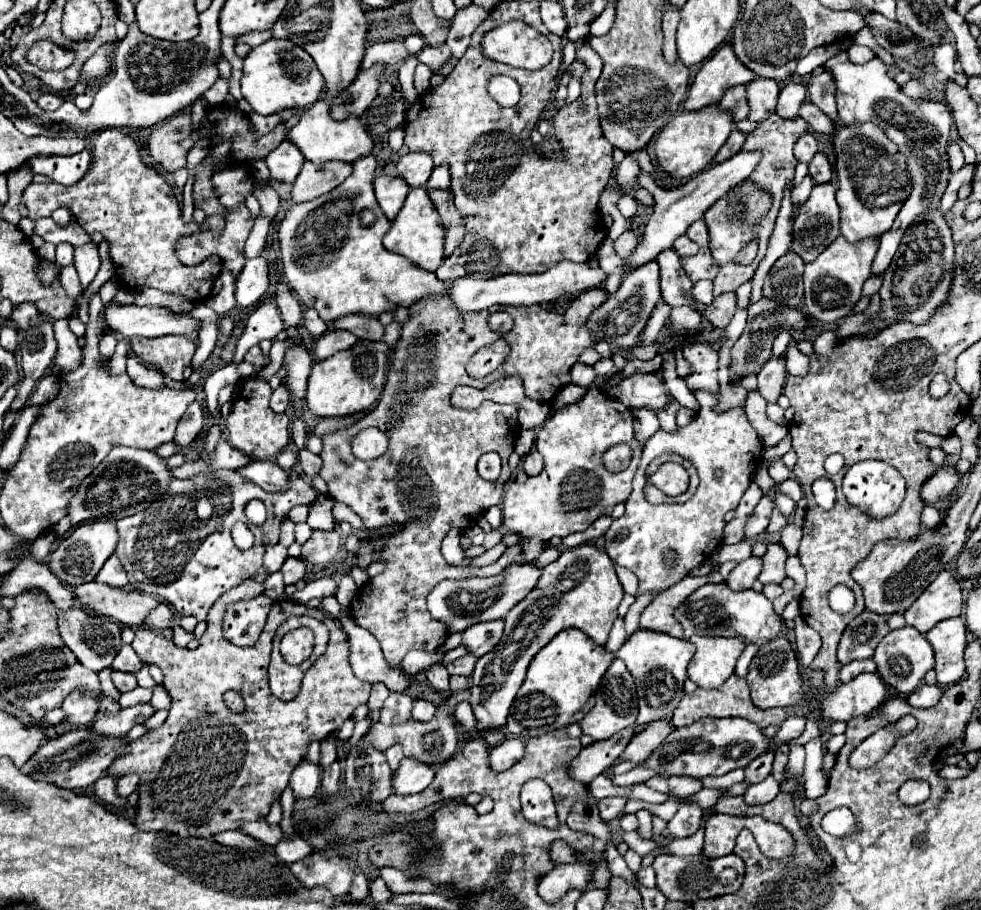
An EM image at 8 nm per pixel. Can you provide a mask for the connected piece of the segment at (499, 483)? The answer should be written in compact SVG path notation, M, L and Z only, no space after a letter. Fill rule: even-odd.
M448 296L418 300L414 308L408 308L410 318L402 324L402 334L392 350L390 370L388 370L386 386L384 386L378 406L370 414L366 414L362 420L358 420L350 430L338 430L338 432L322 436L324 448L320 452L320 458L324 460L324 466L320 468L320 476L326 480L330 488L328 494L334 500L350 506L362 518L366 528L382 528L394 522L406 524L406 530L398 530L384 544L380 560L386 564L386 568L384 572L380 572L376 578L370 580L370 596L368 596L368 584L366 584L366 598L364 598L364 586L362 586L356 594L356 600L352 600L350 604L350 614L354 622L366 628L380 642L386 662L394 668L400 666L408 650L436 650L438 646L444 644L448 636L446 624L430 618L430 612L426 608L426 596L438 582L466 580L474 576L486 578L486 576L494 576L502 572L510 562L524 562L520 544L508 547L498 561L482 568L452 566L446 560L442 560L442 554L440 554L442 538L452 528L468 528L490 506L502 504L504 484L512 478L508 456L514 452L514 442L520 434L518 406L500 406L494 402L482 402L476 410L460 410L450 404L450 396L456 386L484 388L492 380L496 380L496 378L480 378L480 380L470 378L466 374L466 362L478 348L488 346L503 337L488 328L488 318L500 309L500 306L492 306L475 312L460 312L456 310L456 306L450 302ZM370 426L382 428L382 432L390 436L390 446L386 454L382 454L382 458L374 458L366 462L366 460L354 458L350 450L350 442L354 434ZM486 452L498 452L502 458L502 476L496 482L488 482L480 478L480 474L476 472L476 462Z

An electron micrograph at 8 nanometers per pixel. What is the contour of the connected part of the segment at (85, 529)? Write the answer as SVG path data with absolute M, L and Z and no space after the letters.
M96 520L92 524L80 524L66 538L60 540L58 548L50 554L48 568L66 586L78 586L78 584L90 582L96 578L96 574L104 566L104 562L114 554L116 544L118 544L118 532L116 532L116 524L112 520Z

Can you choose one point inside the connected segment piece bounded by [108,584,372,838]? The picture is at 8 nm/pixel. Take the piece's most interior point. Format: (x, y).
(204, 770)

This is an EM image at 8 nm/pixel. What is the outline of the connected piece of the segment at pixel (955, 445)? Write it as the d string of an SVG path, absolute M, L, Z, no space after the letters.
M952 434L952 436L948 436L948 438L942 442L940 448L942 448L946 454L960 454L960 446L962 446L960 438L958 438L956 434Z

